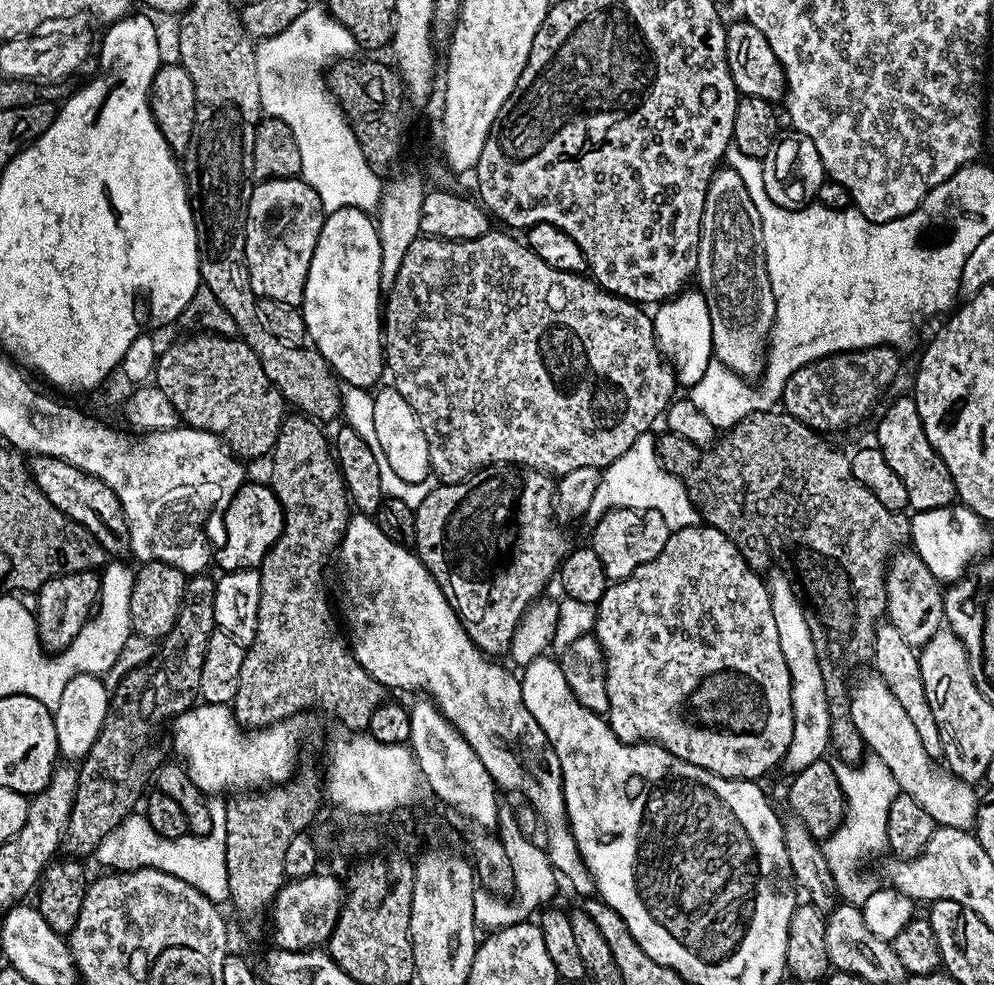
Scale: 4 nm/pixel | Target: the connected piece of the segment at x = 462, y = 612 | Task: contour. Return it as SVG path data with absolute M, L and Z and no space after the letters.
M497 464L472 473L466 480L441 483L415 510L415 554L441 588L477 648L489 658L504 656L524 613L541 595L539 592L551 580L553 583L560 561L566 555L564 536L559 528L561 525L554 519L553 477L536 468Z

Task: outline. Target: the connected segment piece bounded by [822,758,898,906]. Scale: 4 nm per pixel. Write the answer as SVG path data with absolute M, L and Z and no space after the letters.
M864 758L857 764L837 759L834 774L838 774L838 786L842 786L844 795L844 820L837 826L835 834L823 841L822 847L839 899L861 906L878 888L878 884L859 872L860 860L888 848L886 818L890 812L890 802L898 795L896 779L894 774L890 774L890 766L875 758Z

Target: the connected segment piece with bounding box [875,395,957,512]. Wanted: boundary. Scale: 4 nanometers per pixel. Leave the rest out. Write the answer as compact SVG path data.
M911 395L898 397L885 410L884 417L876 424L876 440L880 453L886 462L890 462L890 470L894 470L894 474L902 478L902 486L906 486L909 509L925 512L947 508L957 499L950 470L946 470L946 462L942 462L934 446L930 446L922 418L918 414L918 406Z

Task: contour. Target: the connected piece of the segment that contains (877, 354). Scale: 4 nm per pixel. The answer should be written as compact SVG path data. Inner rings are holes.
M880 344L877 348L863 348L857 352L836 352L833 356L823 356L821 360L810 362L790 374L782 397L783 411L789 412L807 428L814 428L820 434L832 432L835 428L844 428L847 424L856 424L879 402L880 395L895 382L896 375L900 372L900 356L897 349Z

